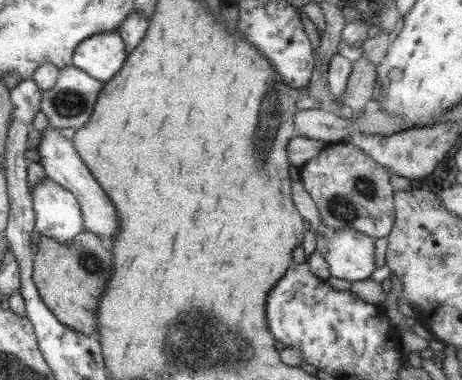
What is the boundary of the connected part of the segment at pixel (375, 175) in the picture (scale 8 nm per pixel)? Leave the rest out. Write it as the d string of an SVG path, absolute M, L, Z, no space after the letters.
M329 143L299 169L299 181L318 208L321 227L345 227L364 235L383 238L394 221L394 204L389 175L359 147L345 143Z

